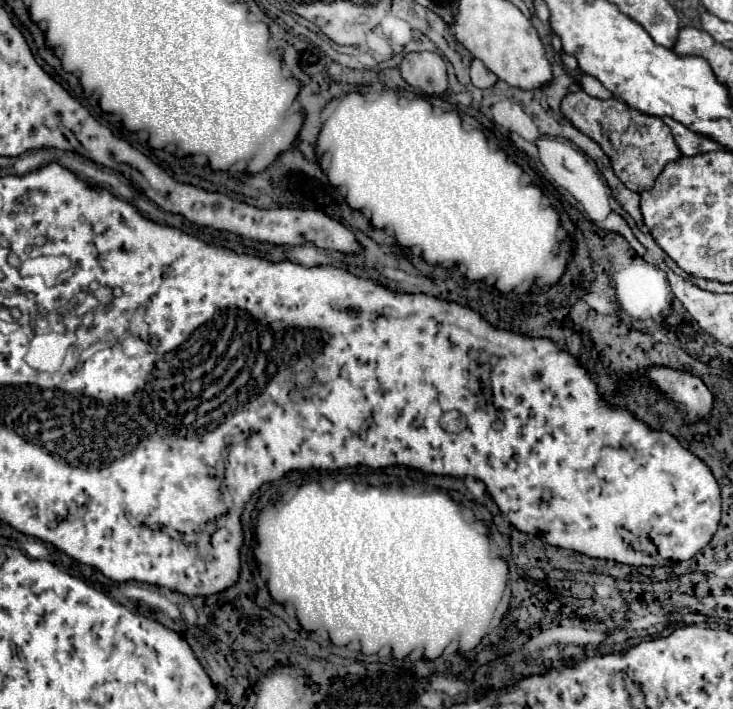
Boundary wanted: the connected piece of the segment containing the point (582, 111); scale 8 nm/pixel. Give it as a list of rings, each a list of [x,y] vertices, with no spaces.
[[[584,91],[568,93],[562,99],[562,113],[576,129],[594,139],[604,149],[604,153],[612,161],[616,177],[636,193],[652,189],[664,165],[678,161],[682,157],[682,151],[678,149],[670,127],[664,125],[660,117],[640,113],[620,99],[602,101],[586,95]]]

